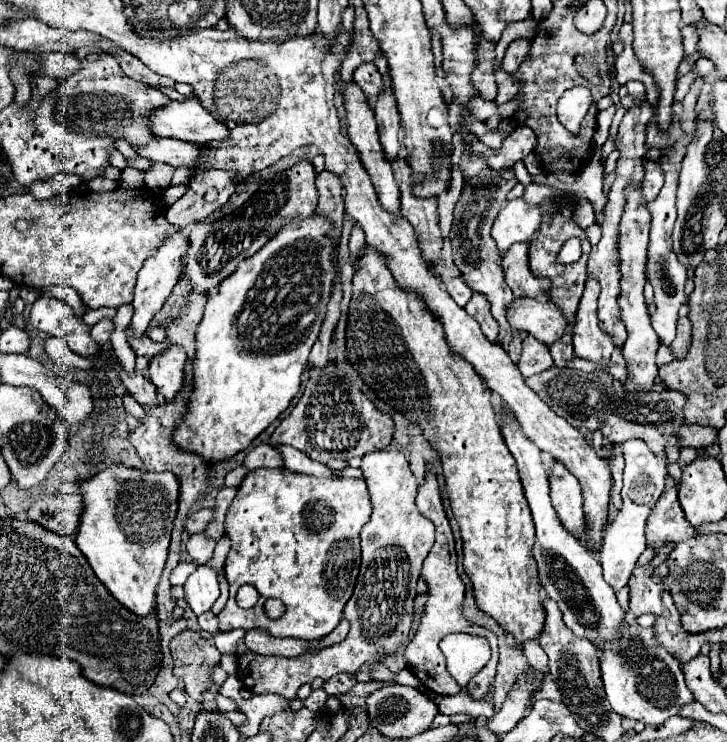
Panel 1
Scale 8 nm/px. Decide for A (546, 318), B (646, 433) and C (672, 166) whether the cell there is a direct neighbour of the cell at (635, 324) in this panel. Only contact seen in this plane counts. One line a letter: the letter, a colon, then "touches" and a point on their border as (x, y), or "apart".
A: apart
B: touches (636, 389)
C: touches (649, 239)

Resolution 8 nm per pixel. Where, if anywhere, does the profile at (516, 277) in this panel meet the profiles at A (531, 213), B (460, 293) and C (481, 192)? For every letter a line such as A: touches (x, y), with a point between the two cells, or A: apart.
A: touches (516, 242)
B: apart
C: touches (504, 279)

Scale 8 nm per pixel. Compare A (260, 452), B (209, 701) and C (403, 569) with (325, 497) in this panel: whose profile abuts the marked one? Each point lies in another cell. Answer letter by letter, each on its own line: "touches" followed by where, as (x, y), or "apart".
A: touches (265, 467)
B: apart
C: touches (359, 543)

